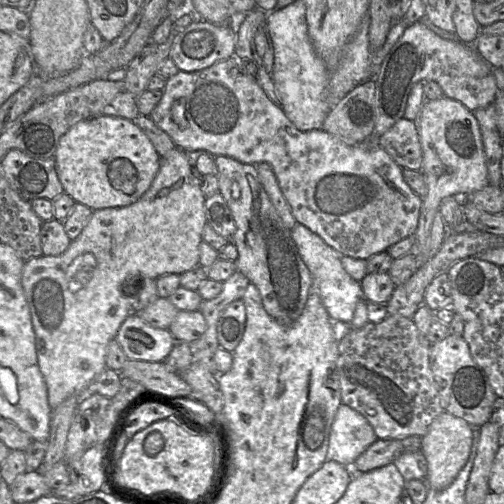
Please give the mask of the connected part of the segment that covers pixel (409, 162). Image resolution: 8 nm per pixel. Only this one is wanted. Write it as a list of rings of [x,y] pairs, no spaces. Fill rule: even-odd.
[[[404,117],[399,119],[388,131],[377,137],[377,143],[401,168],[421,171],[422,150],[416,121]]]

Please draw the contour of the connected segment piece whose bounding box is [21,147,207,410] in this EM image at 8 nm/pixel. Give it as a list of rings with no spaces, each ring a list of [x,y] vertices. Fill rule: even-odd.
[[[174,148],[161,158],[160,168],[149,189],[134,203],[125,207],[109,207],[94,210],[91,218],[80,235],[71,241],[68,248],[60,255],[34,257],[25,262],[21,283],[29,306],[33,330],[35,333],[35,347],[40,371],[44,377],[48,403],[53,410],[71,396],[83,396],[92,391],[94,380],[106,369],[106,353],[109,343],[116,338],[116,334],[131,314],[130,293],[128,281],[134,277],[157,278],[166,274],[182,274],[199,264],[200,244],[203,241],[202,231],[206,224],[205,200],[206,196],[201,188],[201,179],[190,164],[187,152],[181,148]]]

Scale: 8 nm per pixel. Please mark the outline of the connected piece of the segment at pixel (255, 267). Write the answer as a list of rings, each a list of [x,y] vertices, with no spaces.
[[[219,155],[214,157],[218,168],[219,193],[226,200],[236,223],[236,231],[231,237],[238,250],[238,257],[235,260],[236,269],[257,287],[266,312],[279,324],[291,326],[302,314],[308,295],[314,287],[312,274],[299,254],[291,230],[284,225],[264,189],[257,167],[254,164],[242,163],[229,156]]]

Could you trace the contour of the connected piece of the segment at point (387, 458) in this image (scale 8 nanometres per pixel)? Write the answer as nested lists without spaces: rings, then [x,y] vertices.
[[[421,436],[396,439],[377,439],[353,463],[352,473],[363,473],[393,463],[405,452],[421,450]]]

